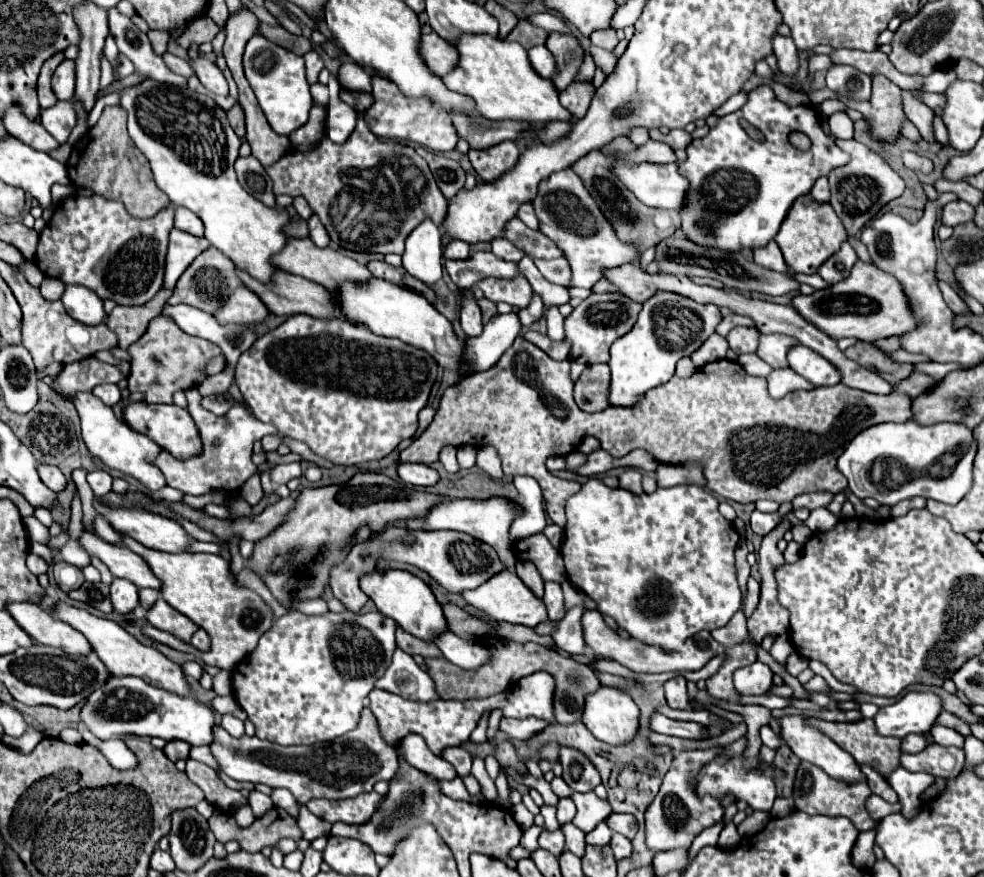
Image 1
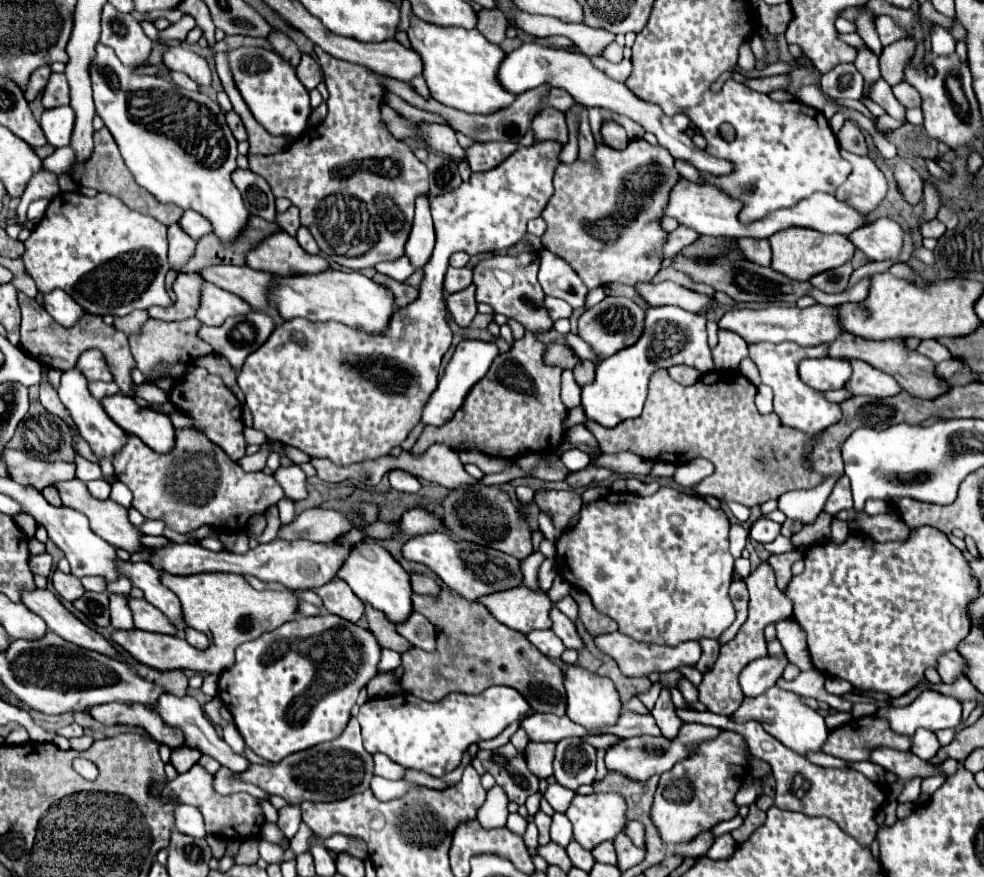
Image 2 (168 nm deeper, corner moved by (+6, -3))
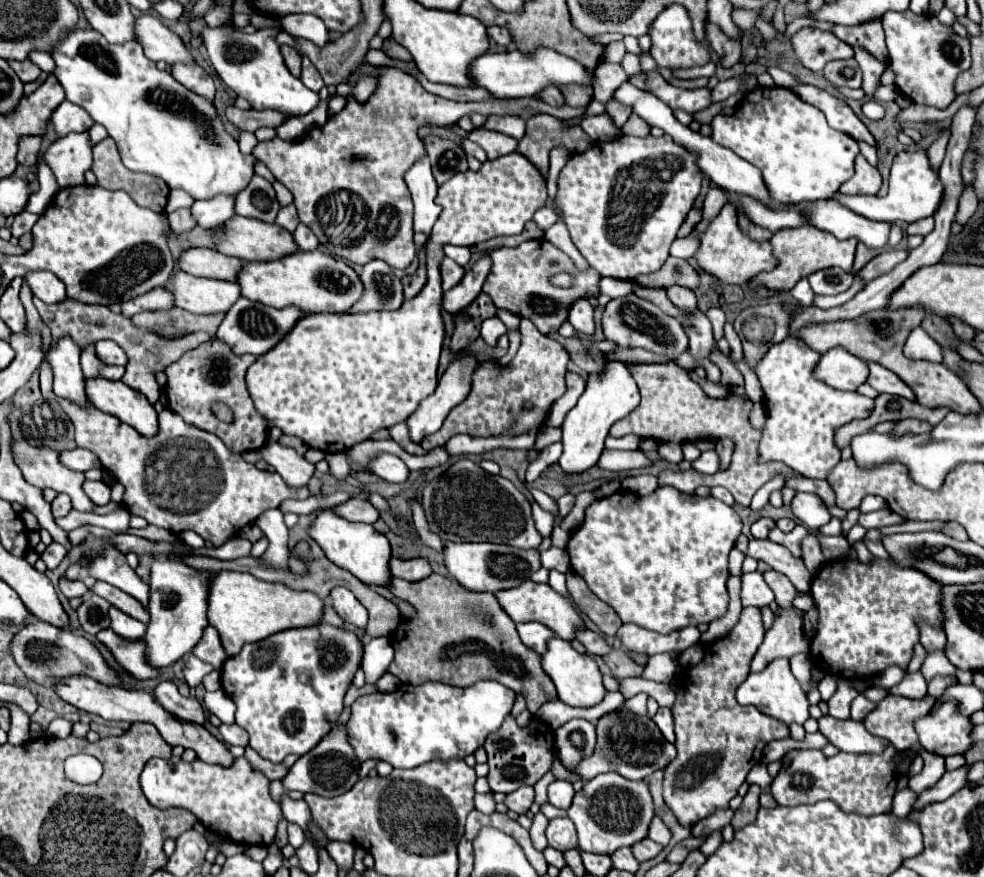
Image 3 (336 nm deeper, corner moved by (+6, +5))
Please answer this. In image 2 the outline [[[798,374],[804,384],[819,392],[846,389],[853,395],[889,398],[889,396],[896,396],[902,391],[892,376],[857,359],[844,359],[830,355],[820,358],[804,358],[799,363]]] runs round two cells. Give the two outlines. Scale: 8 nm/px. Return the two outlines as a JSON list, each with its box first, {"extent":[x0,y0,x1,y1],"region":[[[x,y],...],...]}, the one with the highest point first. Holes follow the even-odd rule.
[{"extent":[798,355,852,391],"region":[[[826,355],[804,358],[799,363],[798,374],[804,384],[816,391],[835,391],[847,385],[852,367],[847,359]]]},{"extent":[843,359,902,398],"region":[[[847,359],[852,367],[852,375],[843,389],[853,395],[871,396],[873,398],[889,398],[896,396],[902,388],[889,374],[870,366],[863,360]]]}]

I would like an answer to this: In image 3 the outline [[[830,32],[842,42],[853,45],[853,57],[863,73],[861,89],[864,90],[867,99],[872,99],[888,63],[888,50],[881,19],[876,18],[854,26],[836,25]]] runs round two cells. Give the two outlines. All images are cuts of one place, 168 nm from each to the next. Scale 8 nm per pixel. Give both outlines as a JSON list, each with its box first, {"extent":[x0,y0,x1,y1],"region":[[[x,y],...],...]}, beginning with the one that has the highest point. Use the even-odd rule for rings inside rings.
[{"extent":[830,18,888,63],"region":[[[876,18],[854,26],[836,25],[830,32],[848,45],[865,48],[879,62],[888,63],[888,50],[881,19]]]},{"extent":[853,46,887,99],"region":[[[853,46],[855,55],[853,56],[860,66],[863,73],[863,83],[861,89],[864,90],[867,99],[872,99],[876,88],[880,86],[880,78],[887,69],[887,65],[879,62],[875,56],[868,53],[868,50],[861,47]]]}]

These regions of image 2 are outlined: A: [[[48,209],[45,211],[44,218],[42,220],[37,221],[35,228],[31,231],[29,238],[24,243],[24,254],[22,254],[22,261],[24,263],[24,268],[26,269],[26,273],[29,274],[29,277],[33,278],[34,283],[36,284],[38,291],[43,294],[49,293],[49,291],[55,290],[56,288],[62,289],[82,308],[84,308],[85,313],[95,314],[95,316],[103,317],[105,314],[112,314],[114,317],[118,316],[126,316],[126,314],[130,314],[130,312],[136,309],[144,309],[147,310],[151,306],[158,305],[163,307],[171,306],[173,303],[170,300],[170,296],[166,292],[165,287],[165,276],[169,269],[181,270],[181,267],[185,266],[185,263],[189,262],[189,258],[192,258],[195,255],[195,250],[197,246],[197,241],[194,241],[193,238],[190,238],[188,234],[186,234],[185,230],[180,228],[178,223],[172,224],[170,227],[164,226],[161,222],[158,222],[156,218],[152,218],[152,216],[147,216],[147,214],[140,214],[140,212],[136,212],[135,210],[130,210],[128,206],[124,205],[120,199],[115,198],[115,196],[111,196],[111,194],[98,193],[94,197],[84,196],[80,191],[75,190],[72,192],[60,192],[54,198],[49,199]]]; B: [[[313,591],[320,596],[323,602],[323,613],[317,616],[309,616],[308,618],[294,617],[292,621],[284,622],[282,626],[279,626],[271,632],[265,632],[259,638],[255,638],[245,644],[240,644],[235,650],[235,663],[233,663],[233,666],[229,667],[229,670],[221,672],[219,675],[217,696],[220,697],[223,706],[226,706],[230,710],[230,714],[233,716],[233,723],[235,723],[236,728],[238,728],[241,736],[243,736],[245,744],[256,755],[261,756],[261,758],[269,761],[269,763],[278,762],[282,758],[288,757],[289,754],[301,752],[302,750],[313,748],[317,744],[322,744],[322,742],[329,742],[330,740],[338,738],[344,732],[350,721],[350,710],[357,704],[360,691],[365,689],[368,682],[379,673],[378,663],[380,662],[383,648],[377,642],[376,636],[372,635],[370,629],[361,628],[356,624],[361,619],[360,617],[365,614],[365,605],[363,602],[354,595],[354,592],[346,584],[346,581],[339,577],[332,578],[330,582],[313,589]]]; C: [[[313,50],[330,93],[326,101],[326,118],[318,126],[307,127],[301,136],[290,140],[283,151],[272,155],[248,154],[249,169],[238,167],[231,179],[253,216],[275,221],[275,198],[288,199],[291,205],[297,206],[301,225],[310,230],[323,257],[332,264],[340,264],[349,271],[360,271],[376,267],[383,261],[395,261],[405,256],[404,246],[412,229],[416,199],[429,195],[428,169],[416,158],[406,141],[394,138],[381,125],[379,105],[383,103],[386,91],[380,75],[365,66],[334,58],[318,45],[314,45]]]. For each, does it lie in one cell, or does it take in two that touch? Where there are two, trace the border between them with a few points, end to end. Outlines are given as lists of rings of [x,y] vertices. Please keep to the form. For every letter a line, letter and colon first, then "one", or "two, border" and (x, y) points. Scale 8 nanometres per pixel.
A: two, border (167, 227), (166, 241), (168, 247), (166, 258), (170, 268)
B: two, border (324, 611), (335, 613), (355, 623)
C: two, border (249, 169), (257, 173), (267, 183), (275, 197)

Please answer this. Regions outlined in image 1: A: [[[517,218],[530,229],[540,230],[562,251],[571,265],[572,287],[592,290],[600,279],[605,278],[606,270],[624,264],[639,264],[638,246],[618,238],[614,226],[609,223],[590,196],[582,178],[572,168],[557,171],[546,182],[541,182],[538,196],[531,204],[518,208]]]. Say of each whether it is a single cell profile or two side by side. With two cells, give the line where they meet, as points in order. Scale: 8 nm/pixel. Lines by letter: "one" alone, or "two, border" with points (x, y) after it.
A: two, border (530, 204), (533, 206), (537, 216), (539, 229)

